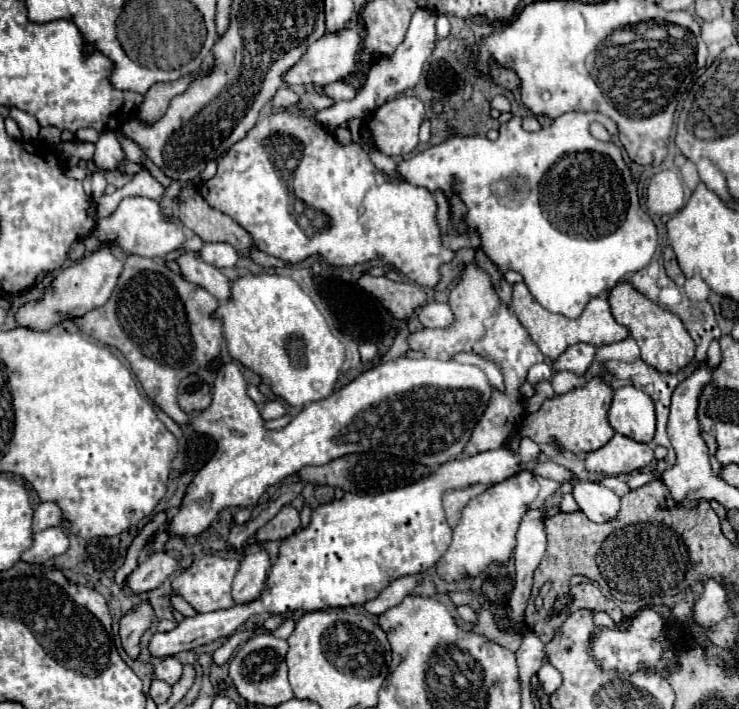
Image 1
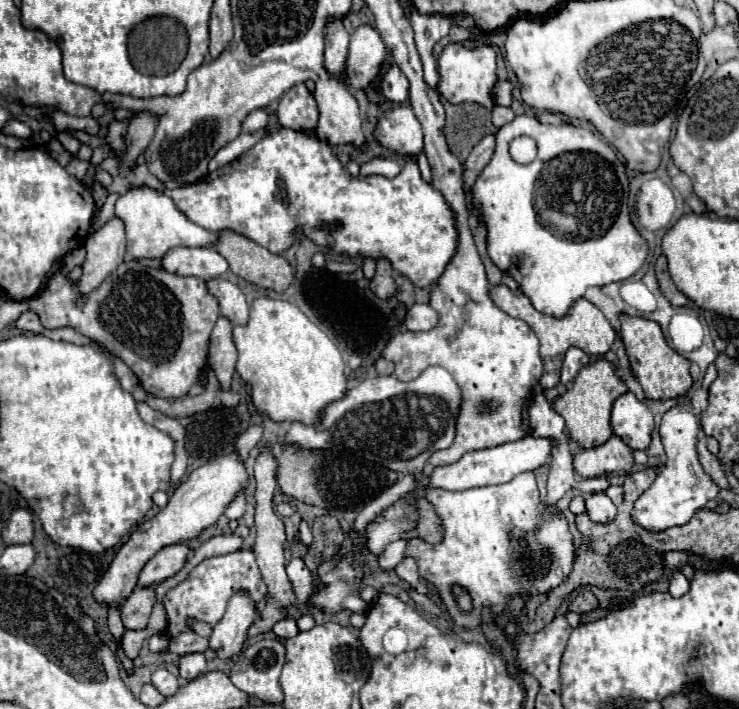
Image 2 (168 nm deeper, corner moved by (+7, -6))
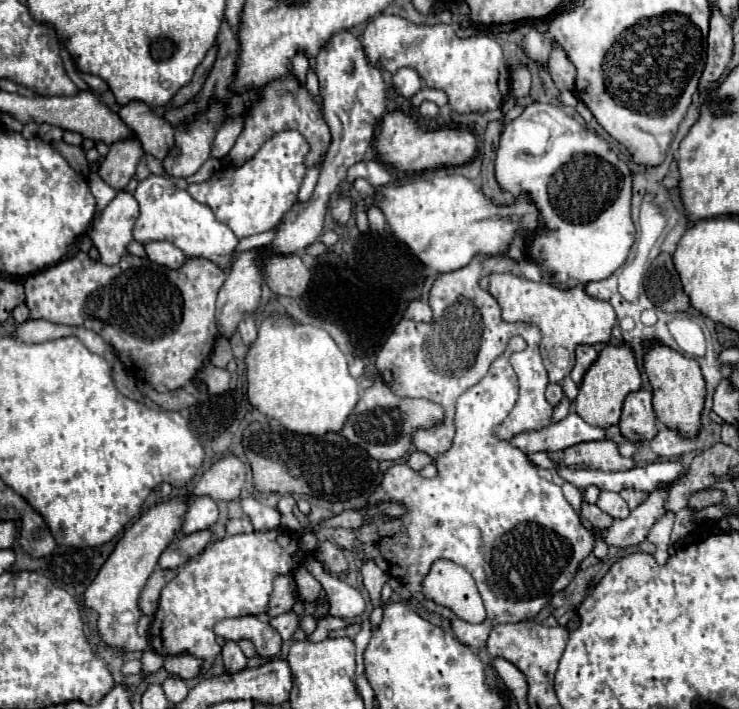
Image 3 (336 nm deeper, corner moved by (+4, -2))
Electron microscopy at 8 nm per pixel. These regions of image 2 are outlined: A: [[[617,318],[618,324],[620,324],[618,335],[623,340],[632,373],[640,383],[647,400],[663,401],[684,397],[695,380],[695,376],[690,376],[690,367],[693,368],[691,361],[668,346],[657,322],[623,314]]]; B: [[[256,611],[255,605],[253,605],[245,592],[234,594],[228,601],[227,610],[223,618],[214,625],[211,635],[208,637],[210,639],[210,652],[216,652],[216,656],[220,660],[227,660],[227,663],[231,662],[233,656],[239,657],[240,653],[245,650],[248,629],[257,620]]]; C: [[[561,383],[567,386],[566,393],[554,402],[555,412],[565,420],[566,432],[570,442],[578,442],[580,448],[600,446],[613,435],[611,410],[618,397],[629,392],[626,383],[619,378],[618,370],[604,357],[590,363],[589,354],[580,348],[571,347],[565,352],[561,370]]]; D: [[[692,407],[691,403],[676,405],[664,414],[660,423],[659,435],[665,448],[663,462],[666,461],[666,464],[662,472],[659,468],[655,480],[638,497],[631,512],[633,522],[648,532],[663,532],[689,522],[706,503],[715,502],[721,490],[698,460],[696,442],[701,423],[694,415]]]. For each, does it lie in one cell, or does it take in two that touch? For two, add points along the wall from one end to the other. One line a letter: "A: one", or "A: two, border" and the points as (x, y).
A: one
B: one
C: two, border (589, 363), (577, 372), (568, 387)
D: one

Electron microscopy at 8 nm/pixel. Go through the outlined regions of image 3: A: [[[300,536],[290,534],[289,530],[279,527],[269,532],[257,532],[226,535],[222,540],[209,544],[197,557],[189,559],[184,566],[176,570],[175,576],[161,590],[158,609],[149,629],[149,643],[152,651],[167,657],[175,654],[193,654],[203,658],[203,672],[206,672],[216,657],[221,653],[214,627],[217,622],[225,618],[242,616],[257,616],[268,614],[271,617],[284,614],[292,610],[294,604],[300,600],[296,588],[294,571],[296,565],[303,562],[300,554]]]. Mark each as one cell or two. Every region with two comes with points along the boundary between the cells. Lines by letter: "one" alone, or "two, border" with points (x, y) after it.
A: two, border (291, 572), (279, 572), (271, 580), (271, 592), (267, 601), (266, 611)

